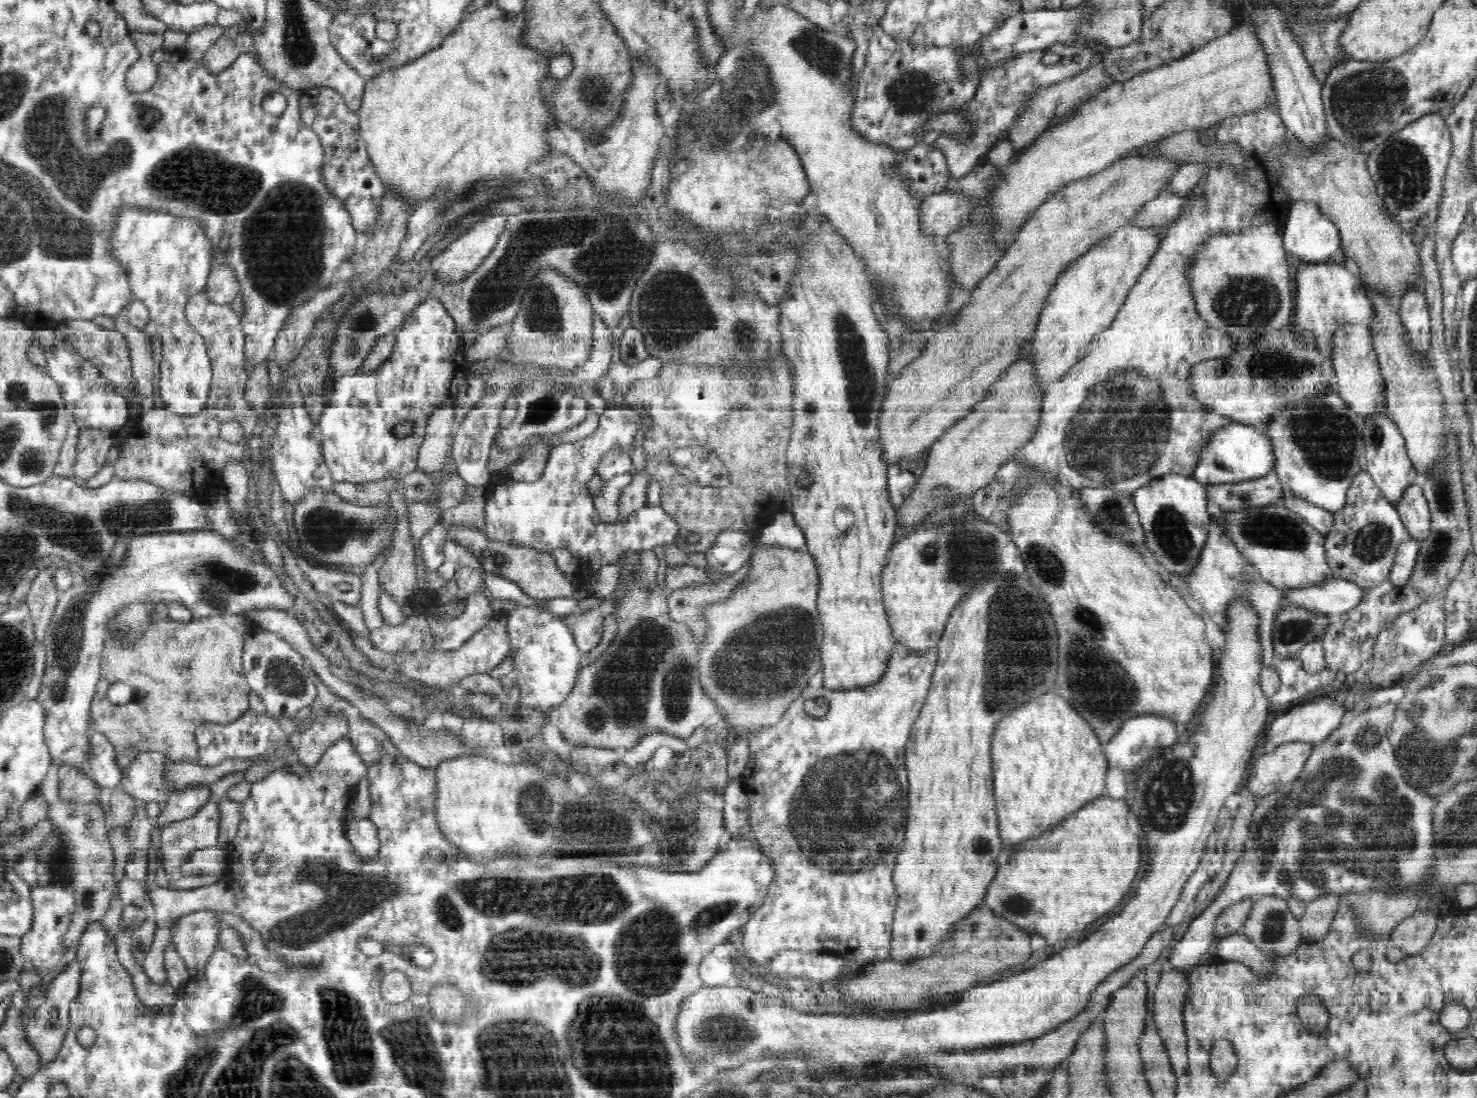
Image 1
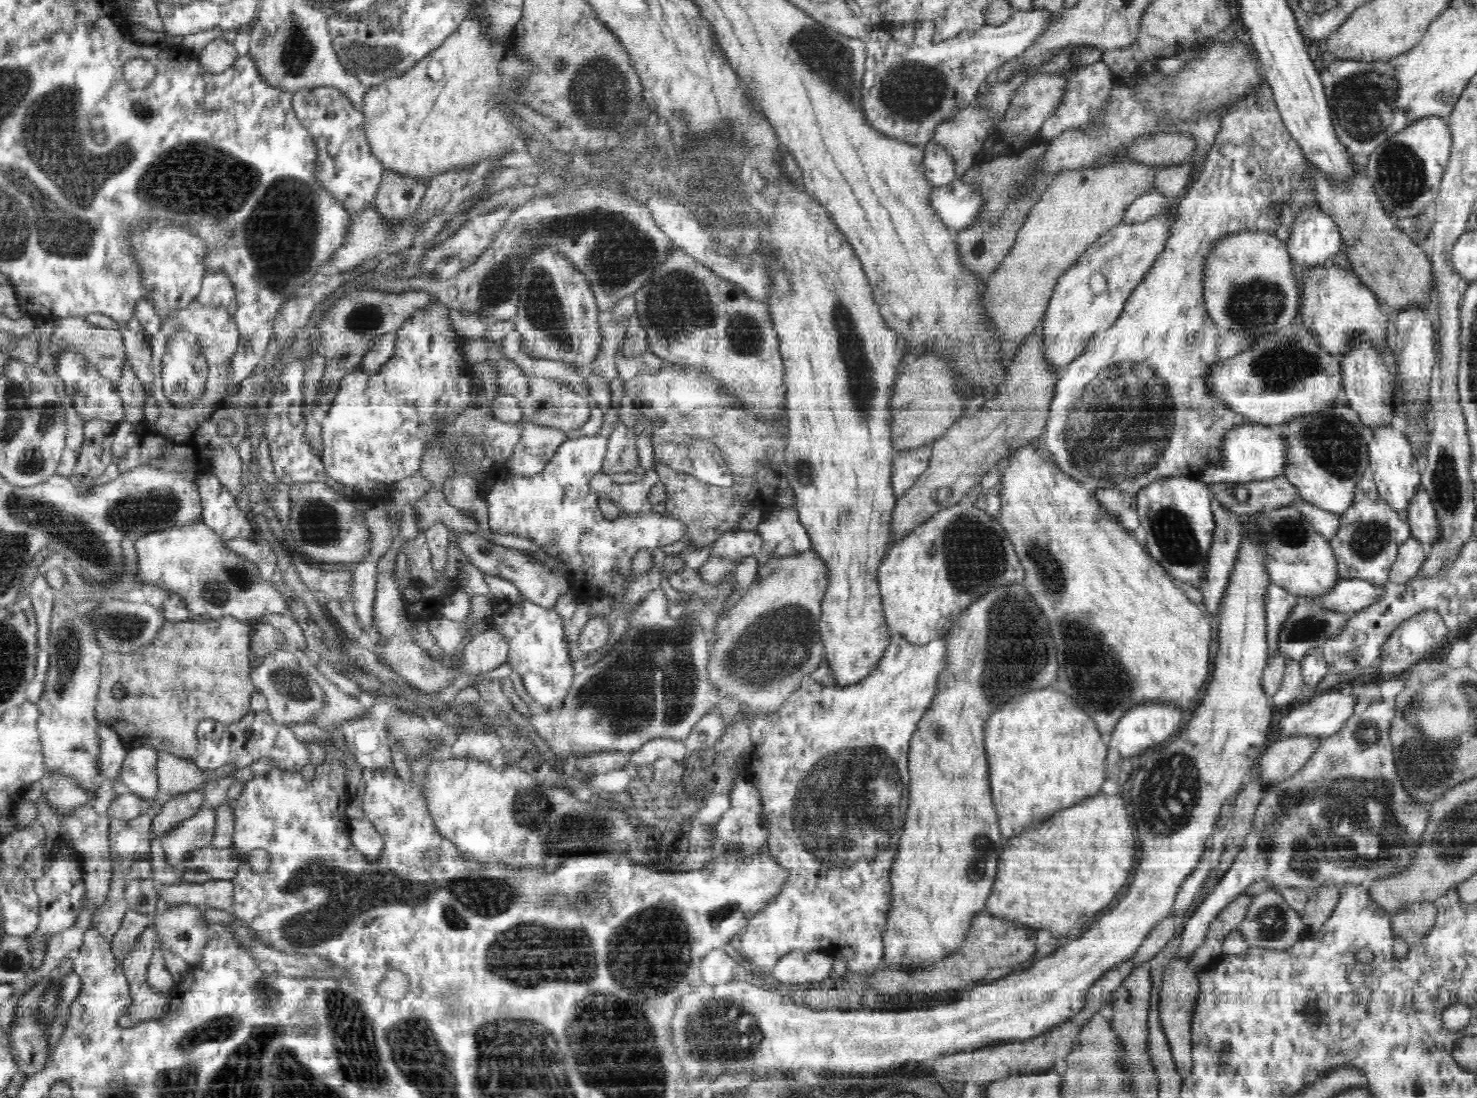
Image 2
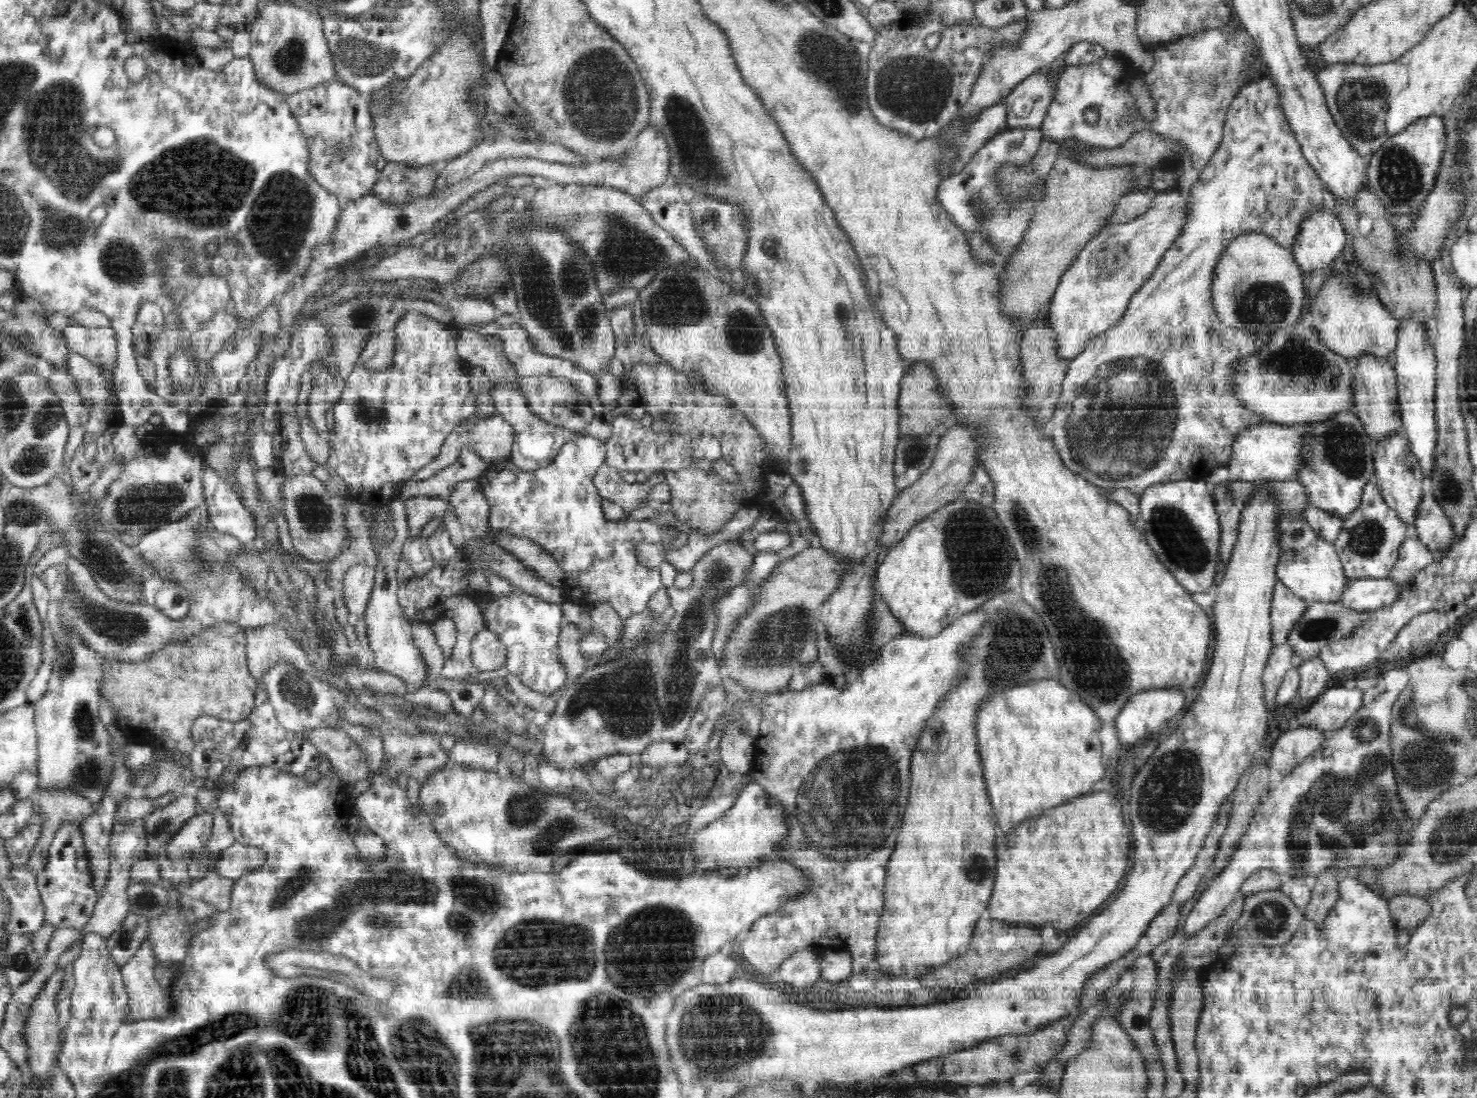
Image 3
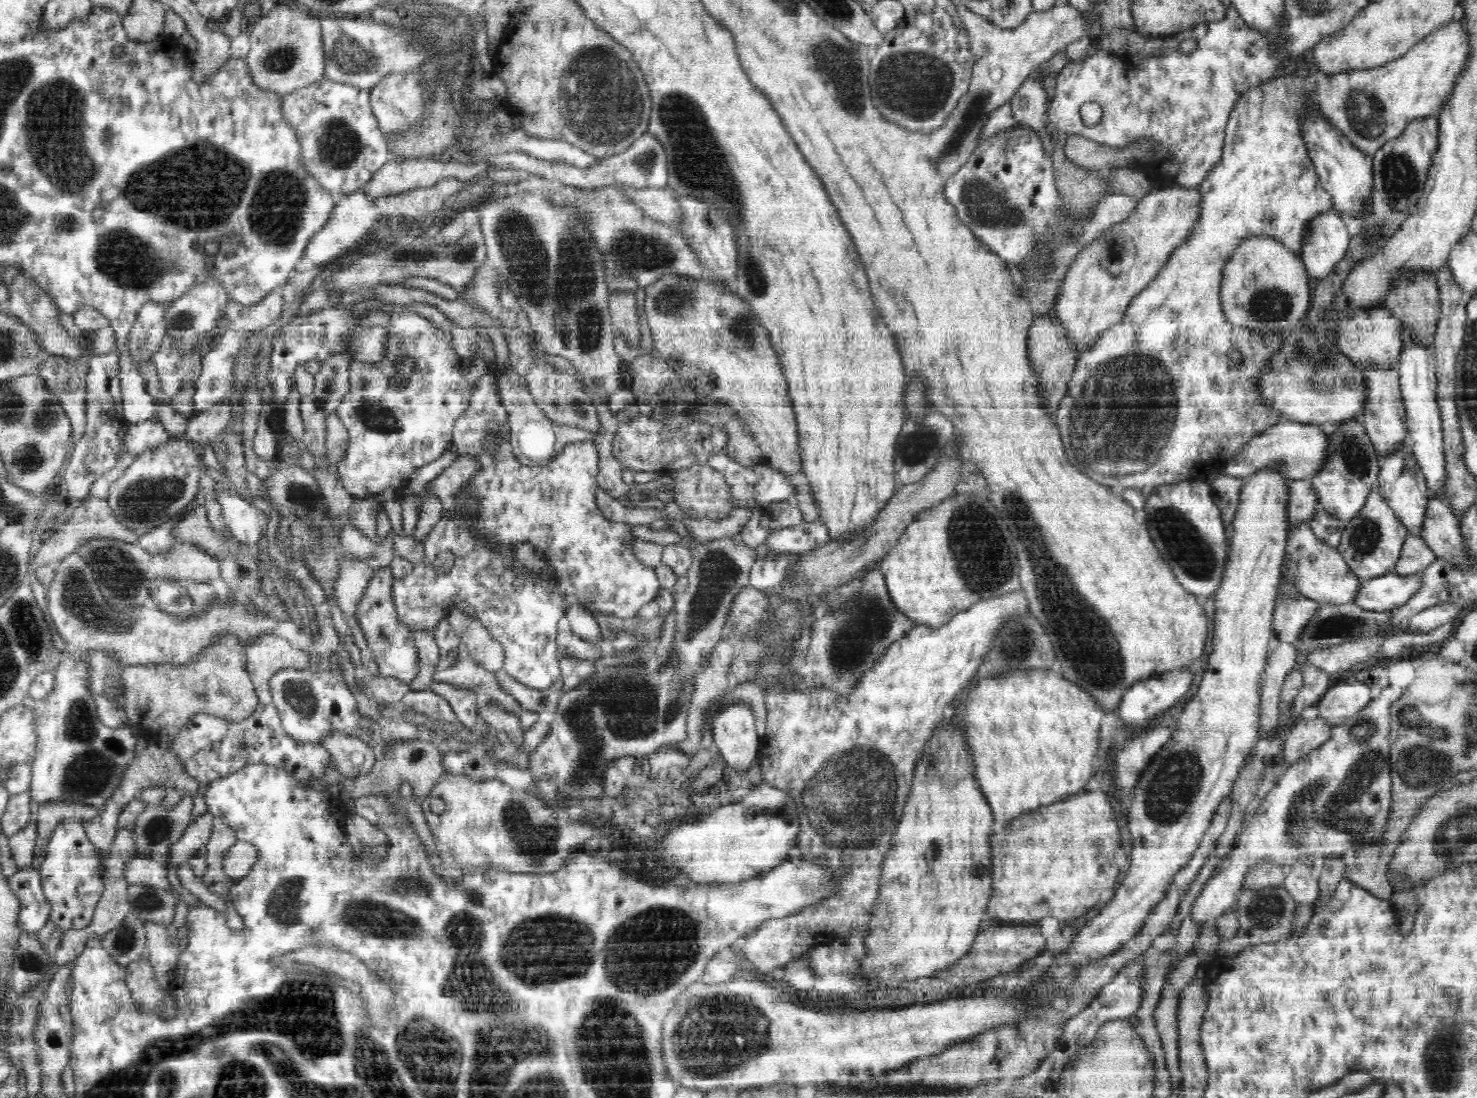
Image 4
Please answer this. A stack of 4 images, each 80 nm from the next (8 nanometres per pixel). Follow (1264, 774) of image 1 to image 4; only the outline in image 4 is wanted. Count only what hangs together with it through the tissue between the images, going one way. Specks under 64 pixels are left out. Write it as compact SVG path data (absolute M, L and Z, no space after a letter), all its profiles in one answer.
M1320 716L1294 724L1284 737L1283 760L1287 766L1296 764L1306 754L1324 744L1330 738L1331 730L1332 726Z

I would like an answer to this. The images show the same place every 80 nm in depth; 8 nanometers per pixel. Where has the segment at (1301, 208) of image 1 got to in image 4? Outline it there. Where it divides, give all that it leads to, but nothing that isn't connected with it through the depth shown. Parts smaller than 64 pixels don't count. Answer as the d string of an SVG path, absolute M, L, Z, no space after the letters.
M1338 210L1326 211L1316 216L1307 232L1304 246L1298 251L1308 276L1326 277L1326 274L1340 262L1350 244L1350 234Z

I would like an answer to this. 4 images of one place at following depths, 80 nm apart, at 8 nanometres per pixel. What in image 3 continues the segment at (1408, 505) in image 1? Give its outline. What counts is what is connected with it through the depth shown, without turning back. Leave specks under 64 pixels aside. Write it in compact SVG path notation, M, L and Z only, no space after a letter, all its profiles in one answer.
M1430 494L1422 496L1422 502L1416 509L1415 524L1411 529L1412 534L1434 554L1444 554L1446 549L1452 548L1455 540L1452 523L1441 510Z

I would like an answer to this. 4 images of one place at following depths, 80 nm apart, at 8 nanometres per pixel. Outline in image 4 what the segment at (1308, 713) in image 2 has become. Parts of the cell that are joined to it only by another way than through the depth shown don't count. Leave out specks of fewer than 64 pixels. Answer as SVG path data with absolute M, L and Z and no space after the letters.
M1354 679L1332 684L1317 704L1318 715L1333 727L1362 711L1371 702L1370 689Z

